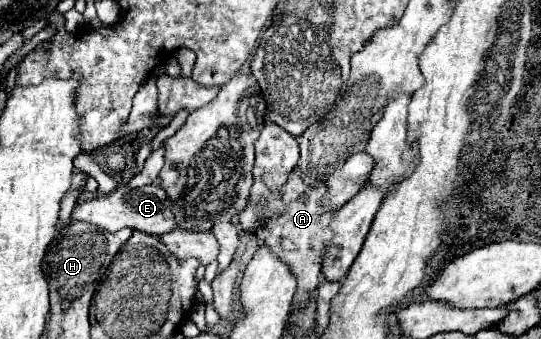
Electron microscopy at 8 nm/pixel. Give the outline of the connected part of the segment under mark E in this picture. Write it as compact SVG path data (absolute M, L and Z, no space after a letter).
M118 186L110 194L78 202L70 218L96 224L110 232L116 232L122 228L132 228L132 230L146 232L152 236L160 236L160 234L166 234L176 228L174 214L172 214L172 202L168 200L166 192L160 190L158 186L142 186L142 188L134 188L134 190L126 190L126 186Z

